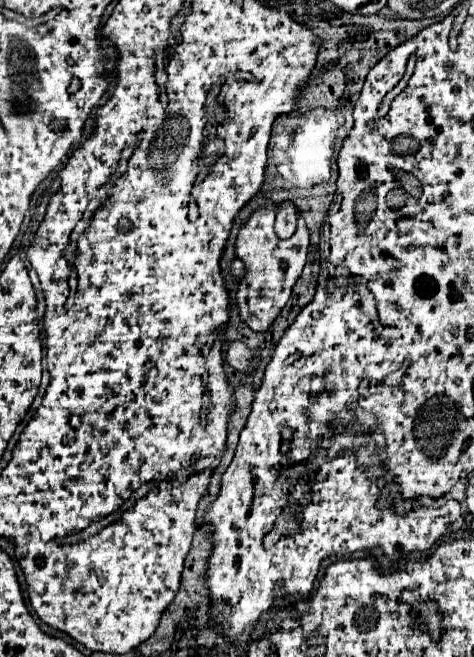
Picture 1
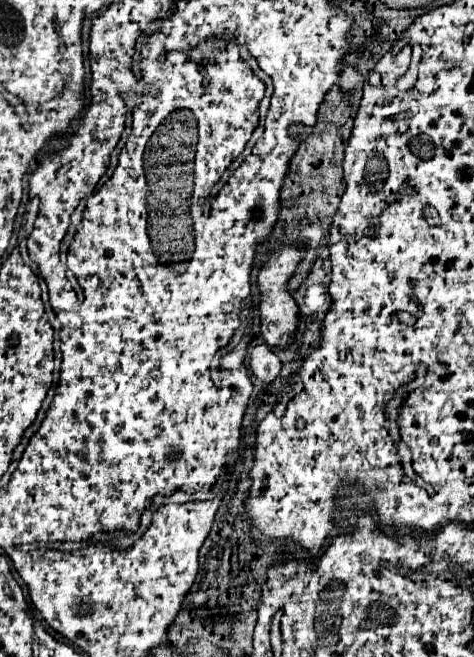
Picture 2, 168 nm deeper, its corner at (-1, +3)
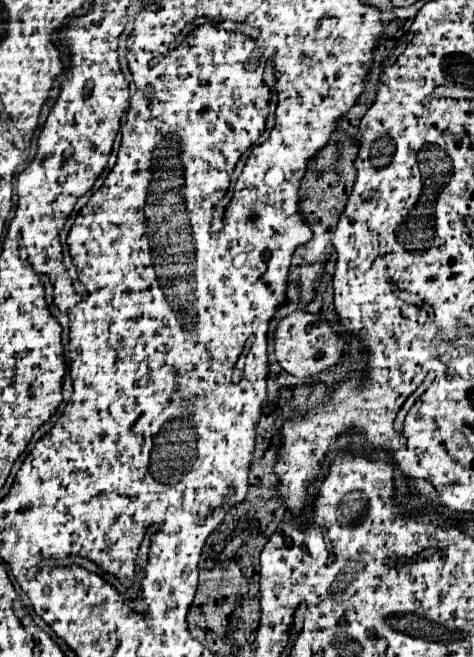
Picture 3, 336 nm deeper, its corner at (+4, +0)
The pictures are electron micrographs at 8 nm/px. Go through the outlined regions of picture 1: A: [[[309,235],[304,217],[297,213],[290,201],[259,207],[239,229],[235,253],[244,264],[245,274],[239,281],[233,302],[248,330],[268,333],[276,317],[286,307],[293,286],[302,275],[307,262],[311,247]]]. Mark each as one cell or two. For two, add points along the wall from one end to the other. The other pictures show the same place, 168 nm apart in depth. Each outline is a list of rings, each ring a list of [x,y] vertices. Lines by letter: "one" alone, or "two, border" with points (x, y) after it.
A: two, border (280, 205), (274, 216), (274, 230), (280, 237), (286, 238), (293, 234), (299, 215)

